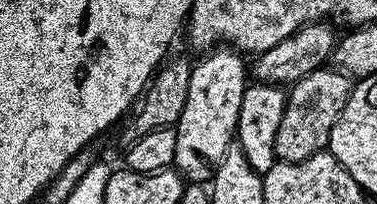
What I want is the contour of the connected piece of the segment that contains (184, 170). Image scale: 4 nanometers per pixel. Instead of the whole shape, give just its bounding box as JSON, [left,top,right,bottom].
[173,46,249,181]

